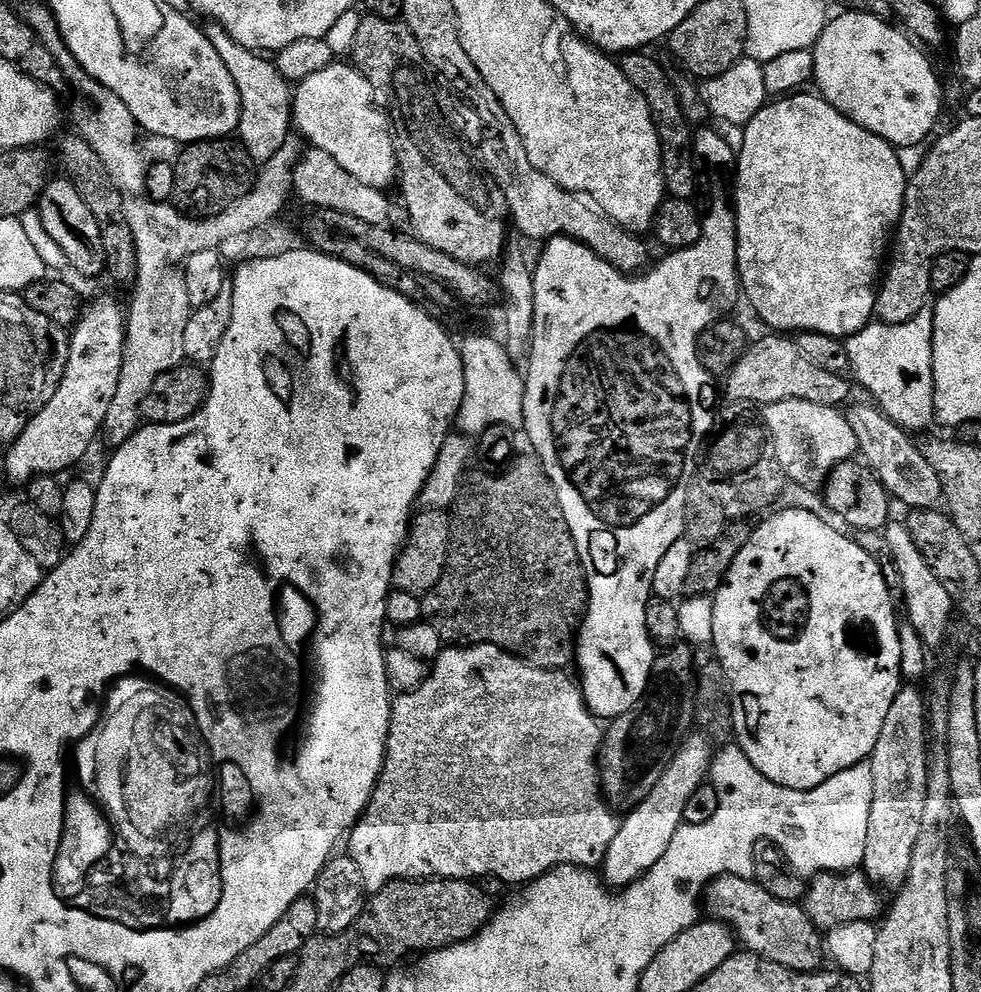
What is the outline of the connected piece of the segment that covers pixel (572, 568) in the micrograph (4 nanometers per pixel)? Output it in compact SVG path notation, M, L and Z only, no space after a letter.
M535 459L513 463L511 467L499 474L481 475L481 480L473 484L465 483L457 495L454 511L450 516L452 536L448 539L448 557L444 573L432 591L422 600L422 616L429 624L438 630L441 641L448 646L471 646L474 644L493 644L506 650L512 656L533 664L535 668L551 668L553 670L567 669L567 664L573 663L578 652L578 629L588 611L588 578L584 575L584 564L576 549L570 526L566 522L564 512L556 501L556 493L552 481L544 473L543 467Z

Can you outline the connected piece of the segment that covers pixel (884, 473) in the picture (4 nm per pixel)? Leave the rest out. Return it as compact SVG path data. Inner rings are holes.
M853 403L846 412L850 430L854 430L856 435L859 455L861 457L864 455L863 463L882 481L889 497L896 502L901 500L906 506L905 509L936 508L942 500L938 474L934 474L930 462L922 458L913 437L898 427L890 417L885 416L875 403L867 403L856 405Z

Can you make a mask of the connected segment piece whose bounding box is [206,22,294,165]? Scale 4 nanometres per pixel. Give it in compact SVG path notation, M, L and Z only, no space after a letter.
M212 22L207 26L209 27L206 28L208 41L212 43L214 50L222 58L230 78L234 78L236 93L240 96L239 143L257 165L258 163L264 164L279 154L280 147L288 140L288 131L290 133L293 131L293 89L289 81L282 78L282 74L276 69L271 59L234 42L220 24Z

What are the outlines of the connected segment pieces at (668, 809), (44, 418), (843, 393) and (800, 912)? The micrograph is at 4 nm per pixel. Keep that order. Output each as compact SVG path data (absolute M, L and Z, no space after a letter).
M689 735L676 749L676 755L668 764L668 769L662 774L662 778L658 778L648 797L619 821L602 865L602 879L609 889L627 888L646 875L654 862L658 862L658 858L666 854L670 838L674 838L674 834L684 823L686 798L690 798L690 794L694 794L694 790L698 790L698 786L709 779L714 748L707 736L695 735Z
M100 296L92 305L81 311L74 327L72 337L66 340L66 359L64 373L60 383L56 385L56 393L45 402L44 407L29 420L23 434L12 441L7 449L7 479L12 484L27 485L35 476L51 476L61 474L72 468L88 452L88 447L101 435L104 419L110 410L110 402L114 402L114 394L118 390L118 378L122 374L124 361L124 333L126 331L126 312L119 308L108 296Z
M784 334L764 335L768 336L762 337L757 344L749 343L745 347L744 353L728 373L726 383L730 399L741 400L744 404L760 404L759 406L801 400L835 409L849 403L848 395L851 394L853 385L848 385L843 375L830 374L811 365L806 358L802 358L795 339Z
M730 874L713 880L705 888L702 900L709 917L731 928L751 955L795 972L815 972L823 967L824 944L819 929L813 926L801 905L784 903L767 894L753 879Z

